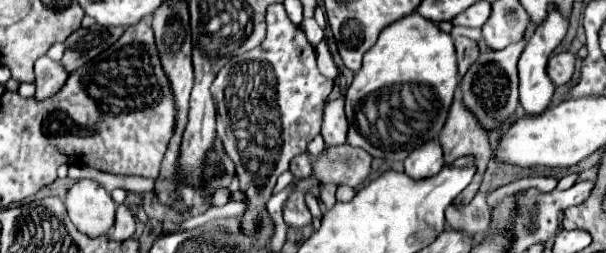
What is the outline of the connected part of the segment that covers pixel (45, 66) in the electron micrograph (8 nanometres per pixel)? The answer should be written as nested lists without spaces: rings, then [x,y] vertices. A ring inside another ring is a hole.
[[[42,56],[36,60],[36,66],[34,66],[34,70],[36,70],[36,100],[50,98],[64,86],[68,72],[62,68],[64,68],[62,62],[54,62],[48,56]]]

